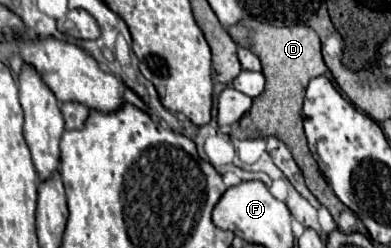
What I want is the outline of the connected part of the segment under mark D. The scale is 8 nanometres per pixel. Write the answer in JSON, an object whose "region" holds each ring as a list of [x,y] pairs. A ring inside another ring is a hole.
{"region":[[[243,23],[229,29],[229,33],[233,35],[233,39],[239,45],[249,47],[251,51],[265,51],[265,55],[259,55],[263,69],[275,71],[275,77],[271,77],[271,75],[265,77],[267,79],[265,91],[253,99],[253,107],[249,111],[249,119],[251,119],[249,133],[259,133],[261,137],[271,135],[271,137],[281,139],[291,149],[295,163],[303,171],[303,177],[305,177],[309,191],[319,199],[319,203],[323,207],[329,209],[333,219],[339,219],[339,215],[343,211],[343,203],[337,199],[337,195],[333,193],[333,189],[325,181],[323,173],[319,171],[317,161],[309,153],[307,139],[303,133],[303,119],[301,119],[301,107],[303,107],[307,83],[319,75],[325,75],[331,79],[331,73],[329,73],[329,69],[321,57],[319,35],[307,25],[295,25],[291,29],[289,27],[275,27],[275,31],[271,31],[271,27],[269,27],[269,33],[265,29],[267,27],[261,27],[261,25],[257,29],[249,29]]]}

